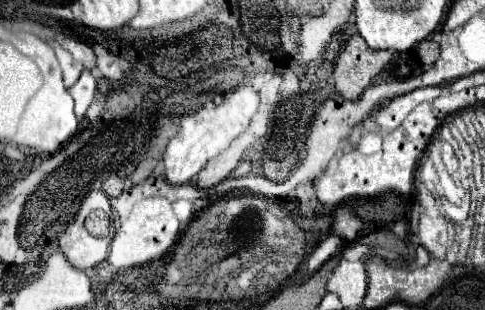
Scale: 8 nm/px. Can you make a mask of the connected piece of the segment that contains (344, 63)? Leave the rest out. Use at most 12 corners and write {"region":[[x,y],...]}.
{"region":[[356,34],[334,64],[336,90],[358,100],[392,60]]}

